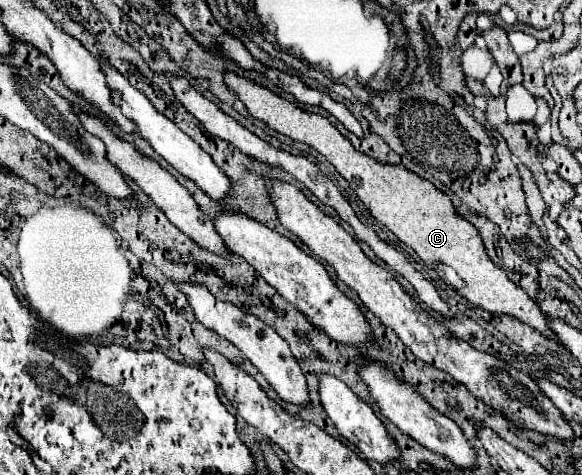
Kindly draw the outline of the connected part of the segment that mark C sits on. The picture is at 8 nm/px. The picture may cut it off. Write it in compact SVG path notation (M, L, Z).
M226 73L224 79L228 87L238 93L242 103L252 113L252 117L268 123L278 133L284 133L286 137L306 143L318 153L322 153L338 169L338 173L350 183L350 187L360 197L360 201L368 207L368 211L380 223L384 223L402 243L410 245L424 263L430 265L442 263L452 267L466 283L464 289L458 289L462 297L486 309L488 313L512 315L522 323L530 325L532 329L540 331L544 337L552 341L558 339L554 331L548 327L548 317L540 311L538 303L530 299L522 287L512 283L506 271L502 271L498 265L490 261L476 227L456 213L446 193L436 189L430 181L408 171L404 165L384 165L364 153L358 153L352 147L352 143L326 117L306 113L296 105L288 103L286 99L274 95L266 87L248 81L244 77L238 77L234 73Z

